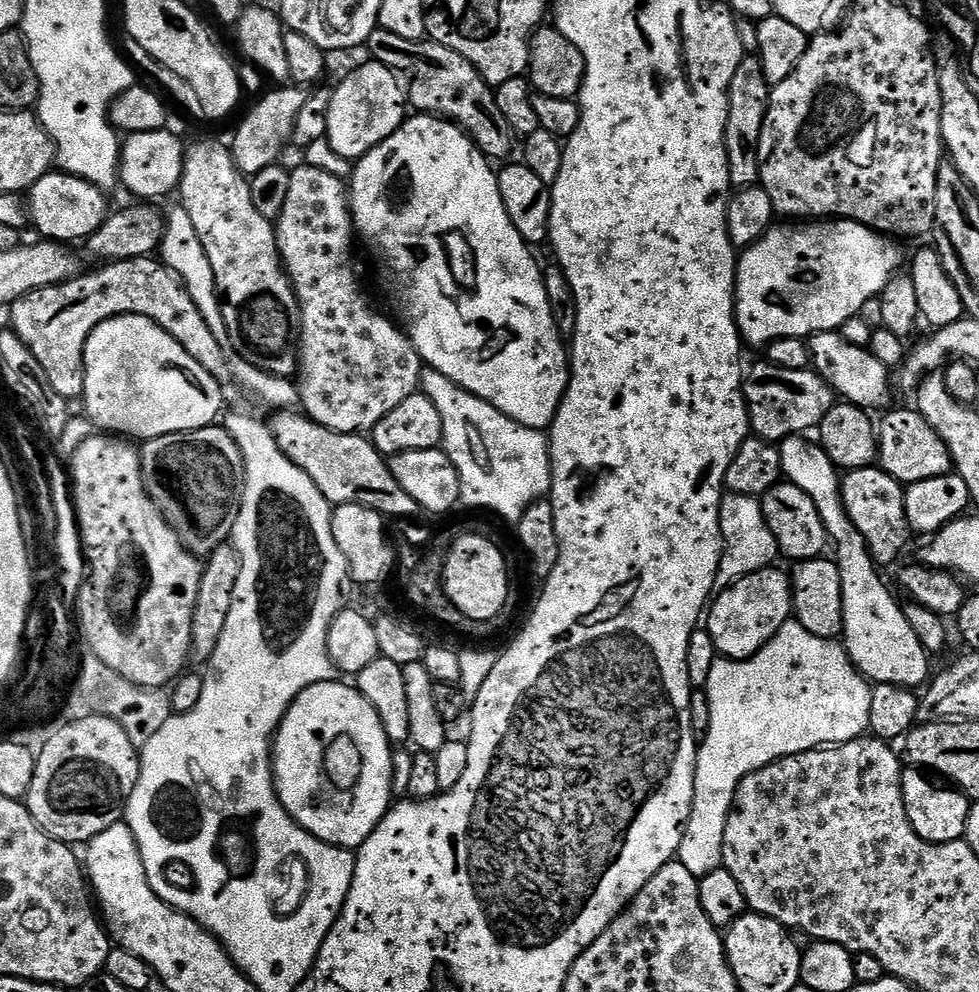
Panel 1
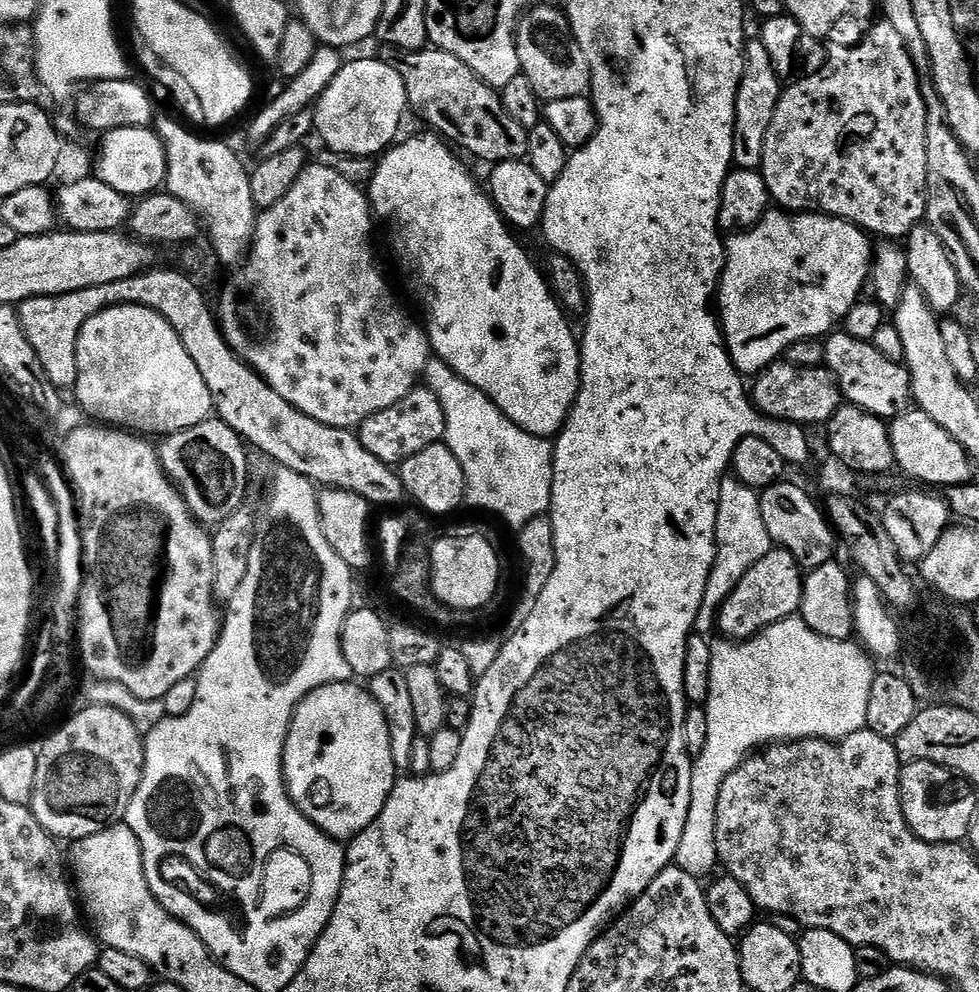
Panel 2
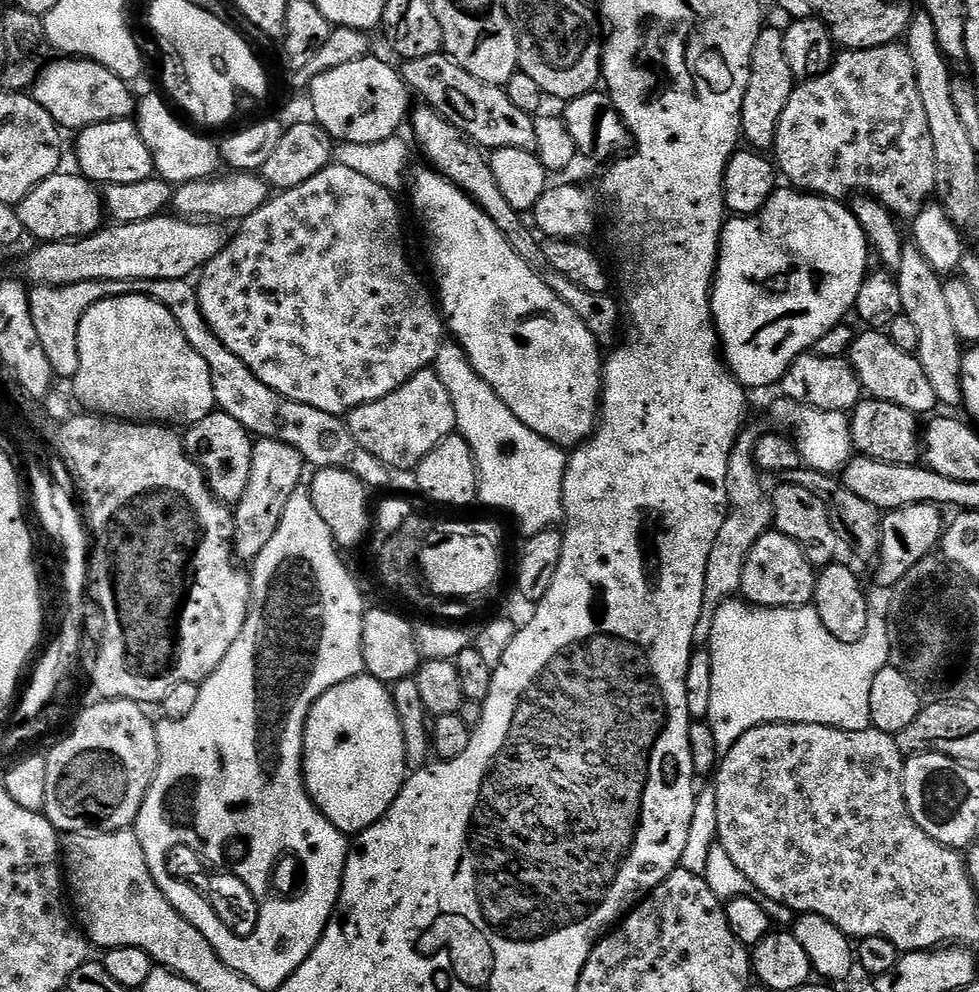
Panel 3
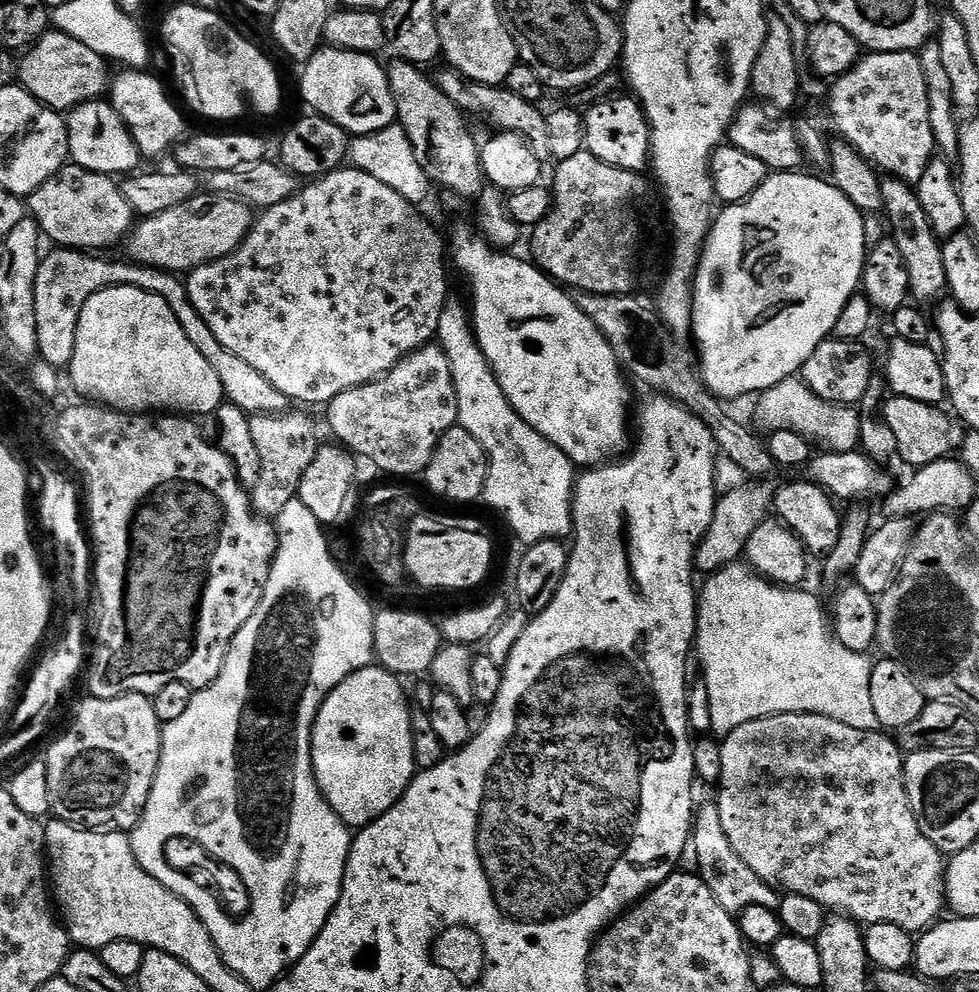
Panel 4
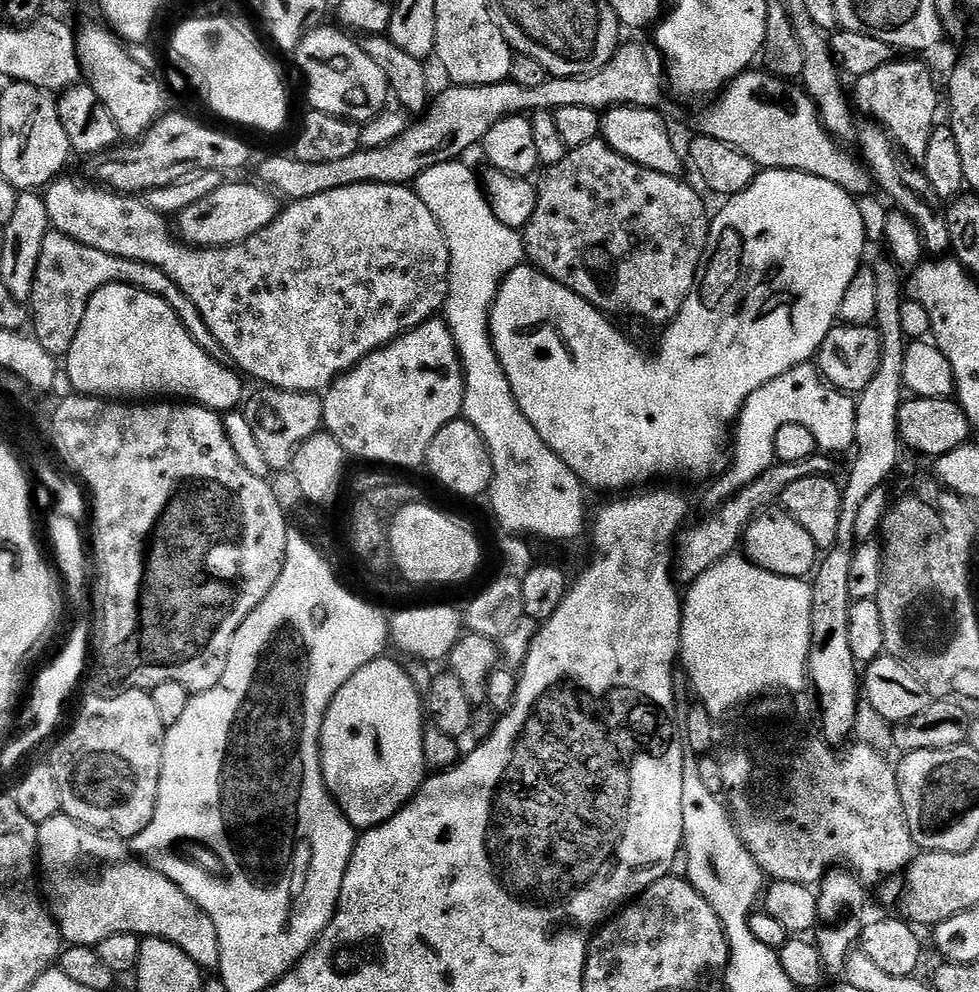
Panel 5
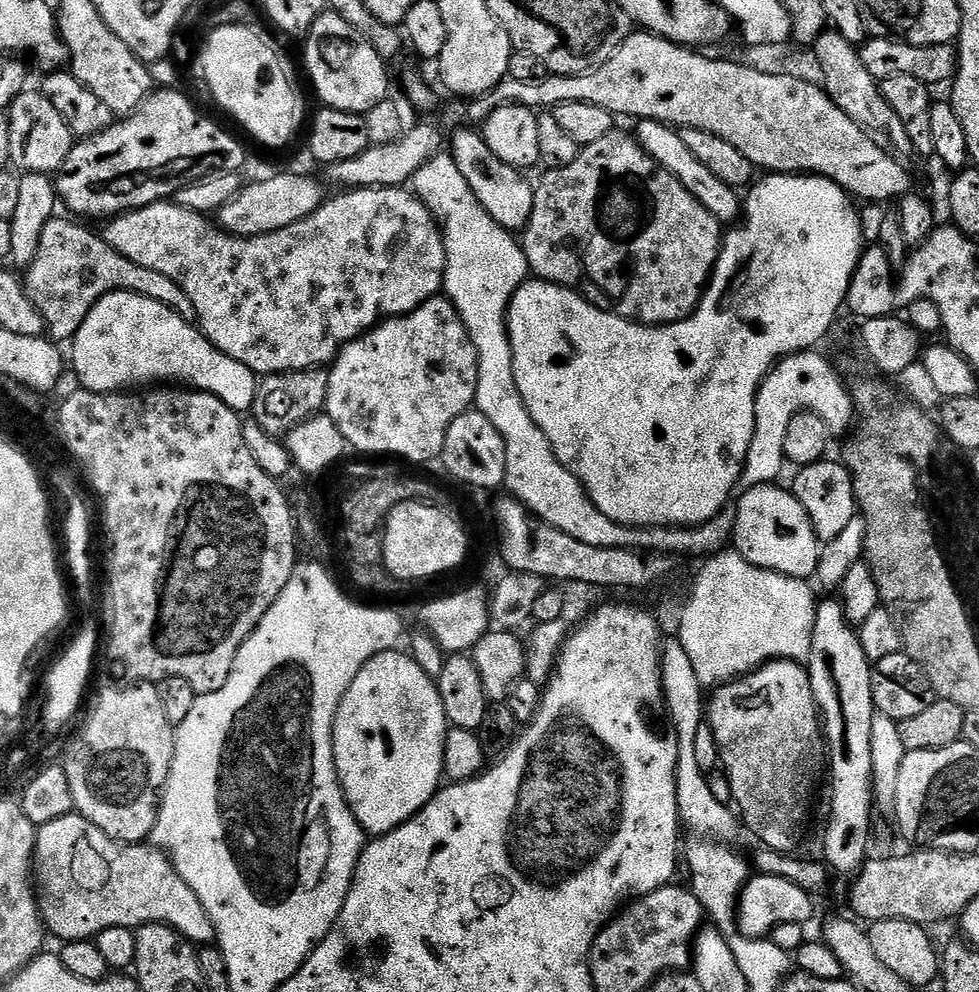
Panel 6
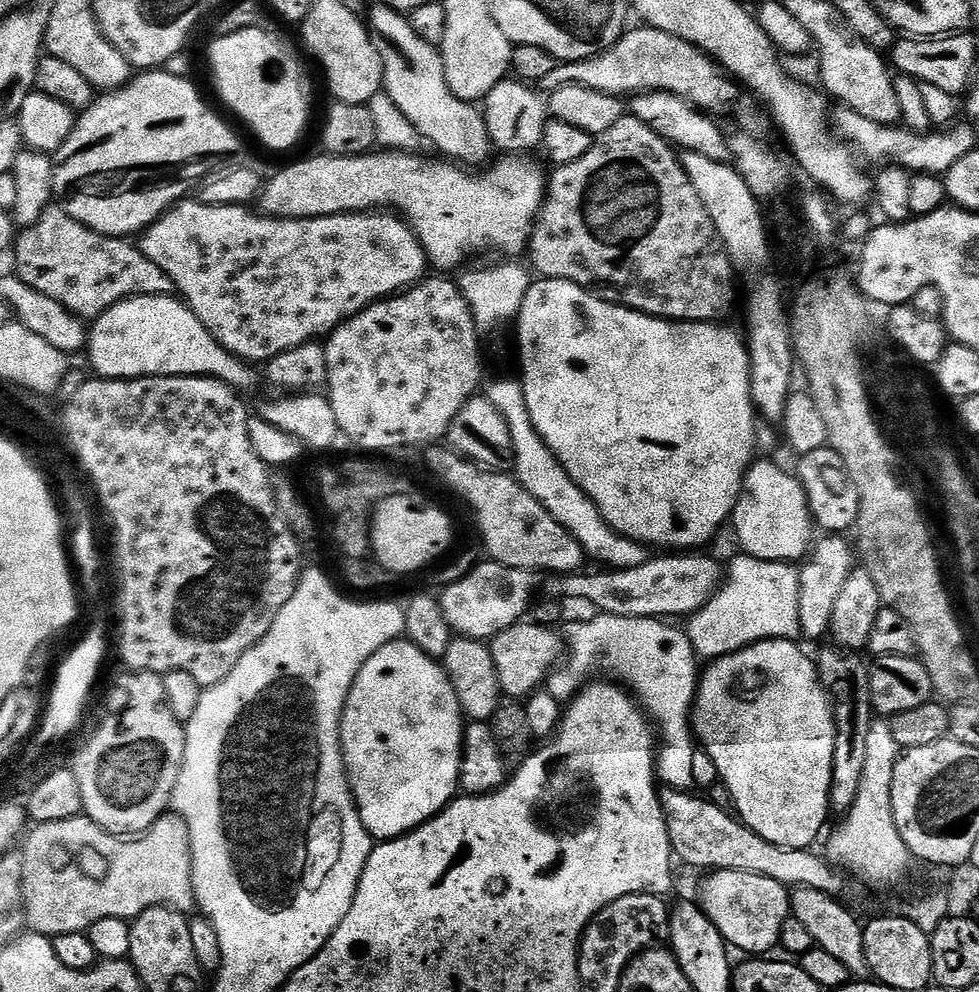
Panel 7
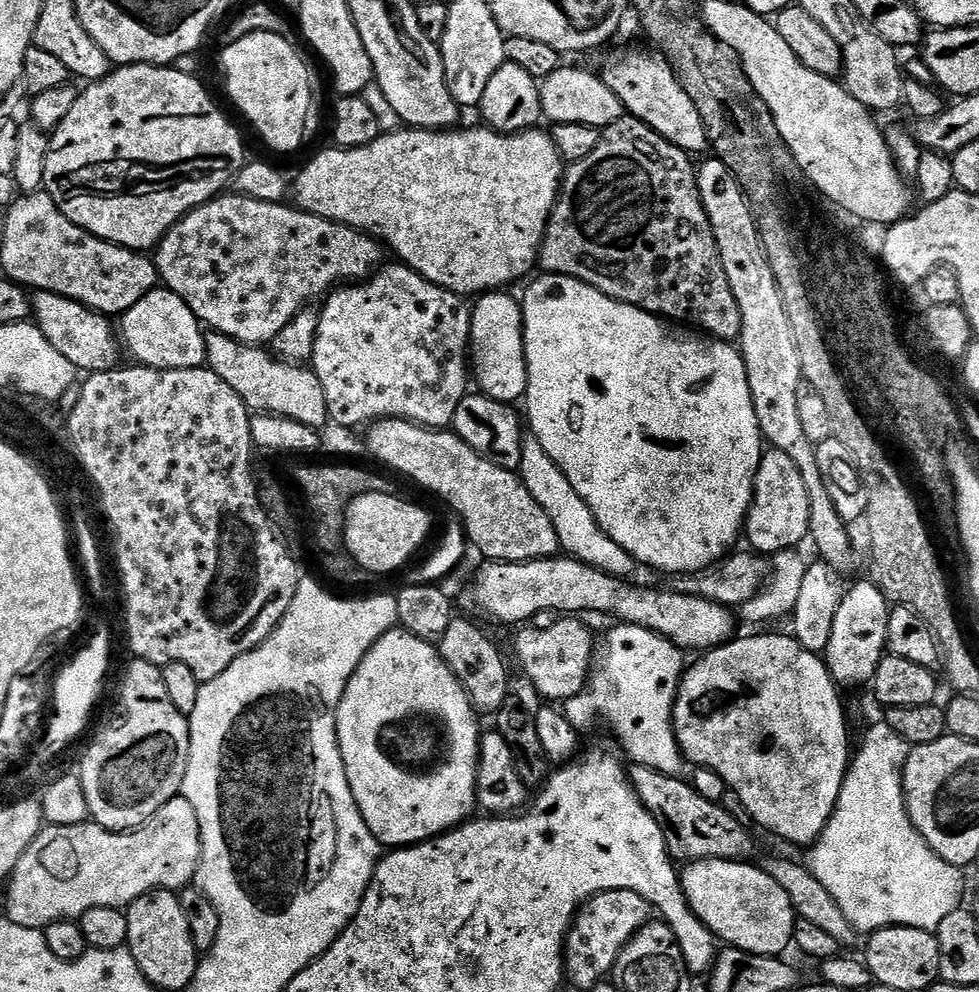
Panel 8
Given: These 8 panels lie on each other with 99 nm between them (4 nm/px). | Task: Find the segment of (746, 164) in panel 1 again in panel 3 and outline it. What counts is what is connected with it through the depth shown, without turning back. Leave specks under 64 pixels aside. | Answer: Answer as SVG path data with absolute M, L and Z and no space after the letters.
M761 27L758 42L754 42L754 54L750 62L750 82L746 86L746 98L742 102L740 130L745 141L749 140L756 150L768 150L776 143L778 118L782 118L782 110L786 110L786 102L790 102L790 94L796 89L798 81L790 70L790 62L786 62L786 46L784 33L778 27Z

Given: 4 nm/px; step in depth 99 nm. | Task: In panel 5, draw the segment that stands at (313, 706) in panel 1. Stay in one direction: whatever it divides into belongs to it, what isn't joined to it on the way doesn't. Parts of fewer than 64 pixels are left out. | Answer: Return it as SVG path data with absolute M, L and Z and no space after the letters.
M381 658L362 666L330 702L320 735L324 784L357 830L377 828L412 801L426 779L422 740L426 704L403 663Z

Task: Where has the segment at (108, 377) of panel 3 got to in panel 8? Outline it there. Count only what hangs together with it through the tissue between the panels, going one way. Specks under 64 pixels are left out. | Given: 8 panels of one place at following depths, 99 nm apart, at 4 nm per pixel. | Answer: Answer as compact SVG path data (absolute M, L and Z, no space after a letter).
M158 286L142 302L134 302L118 320L118 335L125 353L145 368L203 368L206 354L205 329L200 319L170 289Z

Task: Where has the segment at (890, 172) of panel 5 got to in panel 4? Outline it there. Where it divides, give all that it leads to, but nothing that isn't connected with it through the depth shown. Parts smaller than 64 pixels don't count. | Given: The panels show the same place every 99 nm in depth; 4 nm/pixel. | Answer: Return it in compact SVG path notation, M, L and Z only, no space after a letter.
M895 178L881 179L880 185L884 203L883 215L888 216L888 224L892 227L890 238L901 251L902 260L906 262L906 272L910 274L911 299L920 306L929 306L932 303L935 305L948 291L946 266L942 262L942 240L932 229L931 220L926 216L913 185Z

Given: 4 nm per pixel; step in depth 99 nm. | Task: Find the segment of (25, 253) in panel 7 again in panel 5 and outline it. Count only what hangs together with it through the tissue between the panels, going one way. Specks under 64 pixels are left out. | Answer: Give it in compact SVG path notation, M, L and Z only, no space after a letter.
M50 230L46 234L46 242L42 242L42 254L38 258L38 270L34 274L34 290L30 301L30 332L37 342L50 355L57 358L67 357L70 346L74 346L74 338L78 338L78 326L82 326L82 318L86 314L86 306L98 290L108 284L129 284L132 288L141 288L143 292L162 298L178 314L182 326L210 354L221 362L228 360L226 350L218 346L218 338L210 334L206 322L202 322L202 314L198 314L198 306L178 290L178 286L162 270L149 264L134 262L130 258L122 258L114 254L102 254L102 250L94 250L94 246L86 246L82 242L74 242L66 234Z

